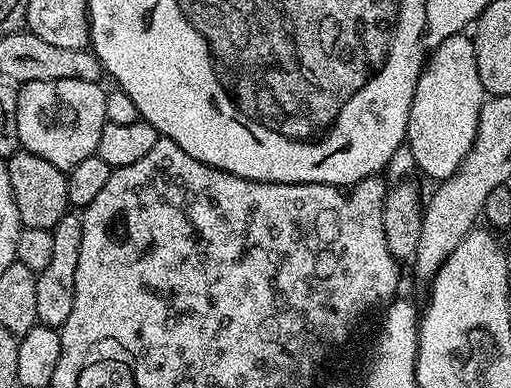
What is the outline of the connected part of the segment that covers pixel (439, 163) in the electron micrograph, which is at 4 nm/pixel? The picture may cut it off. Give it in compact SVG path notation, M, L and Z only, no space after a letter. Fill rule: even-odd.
M468 33L452 34L428 55L415 84L409 118L403 123L403 138L411 148L418 171L429 178L450 178L463 164L475 132L479 128L479 112L487 95L479 80L479 64L475 64L473 39Z

